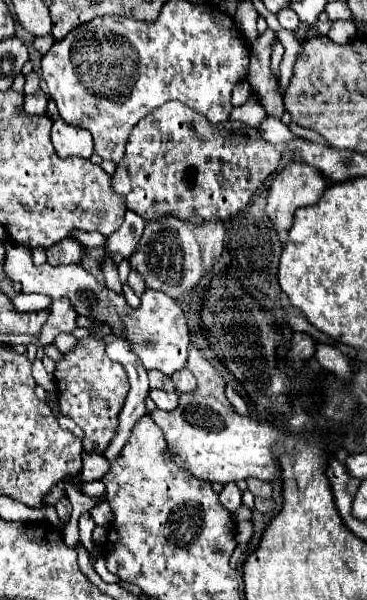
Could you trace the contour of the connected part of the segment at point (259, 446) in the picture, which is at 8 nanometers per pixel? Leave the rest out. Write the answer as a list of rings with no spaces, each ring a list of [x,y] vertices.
[[[190,348],[190,372],[198,380],[198,390],[192,394],[180,394],[178,408],[172,412],[154,410],[152,420],[164,430],[170,450],[176,454],[176,464],[188,468],[196,478],[206,482],[236,482],[246,478],[258,478],[262,482],[276,480],[276,460],[272,446],[278,440],[278,432],[260,424],[254,418],[240,416],[228,402],[224,388],[226,382],[218,370],[200,354],[198,348]]]

